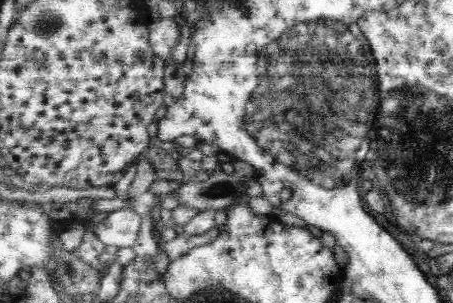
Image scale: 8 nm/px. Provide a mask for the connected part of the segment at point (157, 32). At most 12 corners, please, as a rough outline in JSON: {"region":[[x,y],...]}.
{"region":[[156,17],[149,25],[153,56],[166,60],[179,41],[179,25]]}

